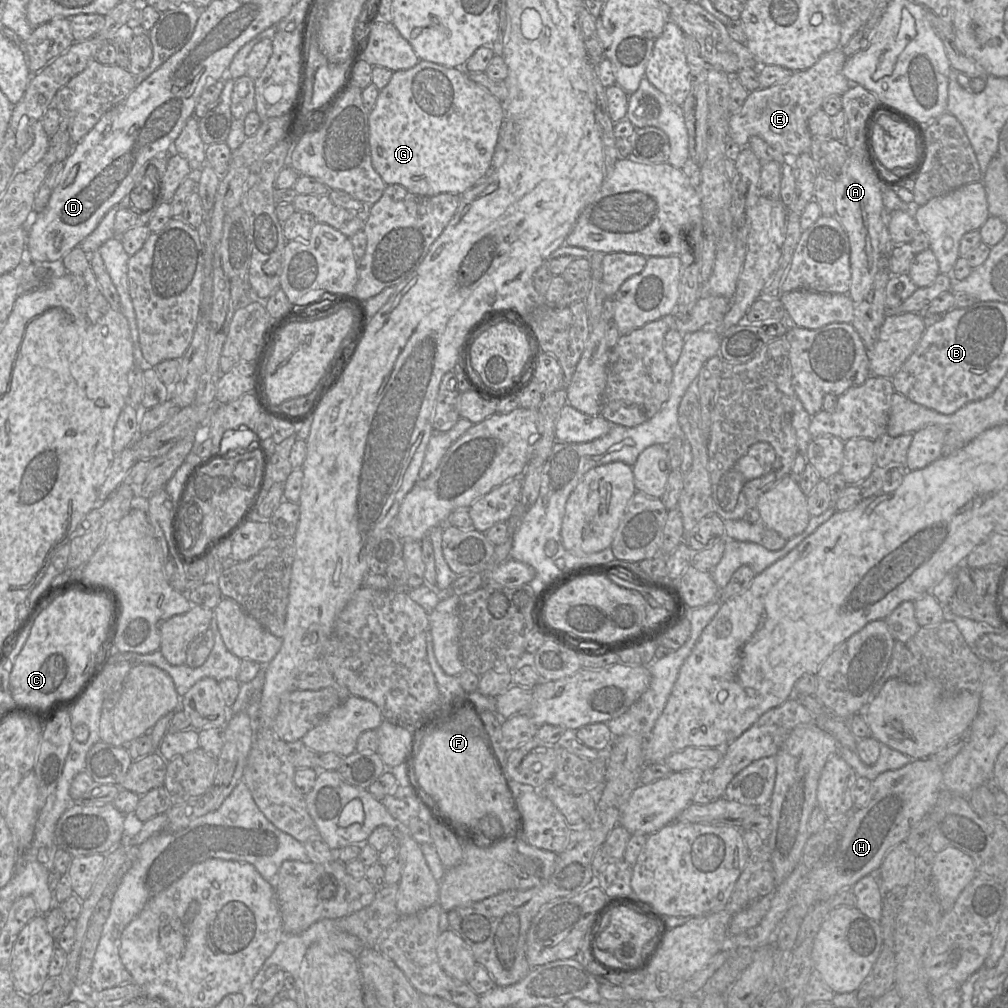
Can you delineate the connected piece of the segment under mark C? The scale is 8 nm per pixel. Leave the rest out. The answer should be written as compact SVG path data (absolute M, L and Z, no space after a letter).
M71 590L55 598L31 622L29 635L9 676L16 704L36 713L74 694L90 672L99 645L105 638L111 603L101 595Z

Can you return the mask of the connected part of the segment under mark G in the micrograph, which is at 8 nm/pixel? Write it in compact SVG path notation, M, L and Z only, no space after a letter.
M420 60L416 66L410 69L393 72L390 82L380 90L375 106L369 112L369 144L372 165L386 185L398 184L420 196L435 196L440 193L455 193L461 195L485 178L490 172L491 160L498 143L499 130L503 119L503 103L480 85L473 82L463 67L446 67Z

